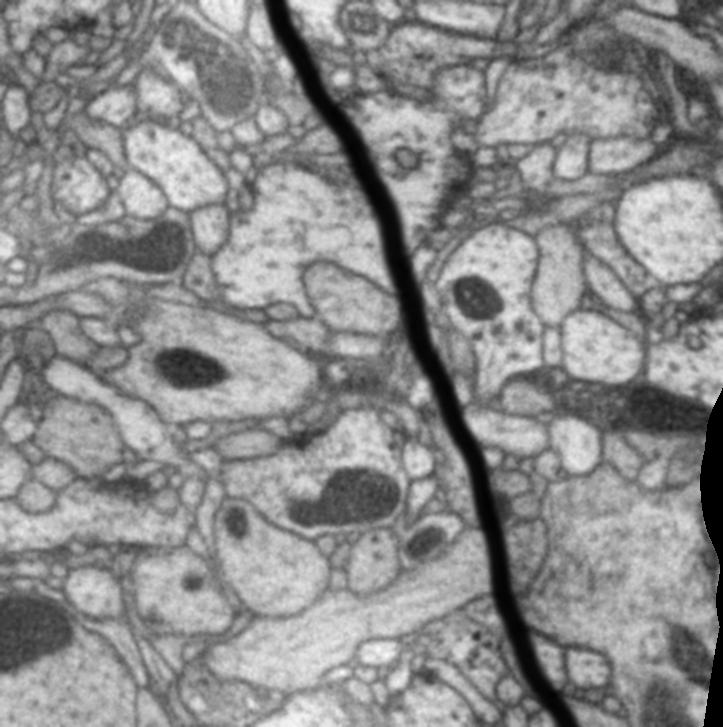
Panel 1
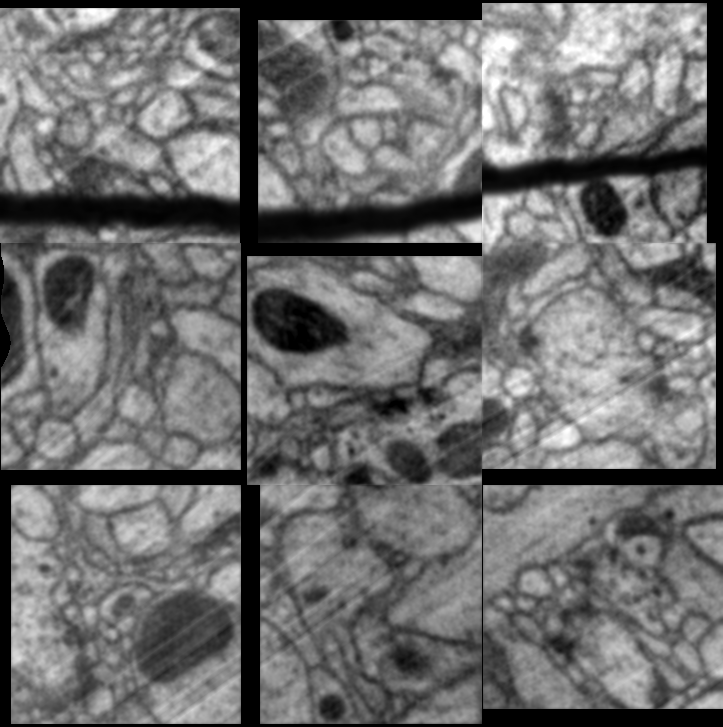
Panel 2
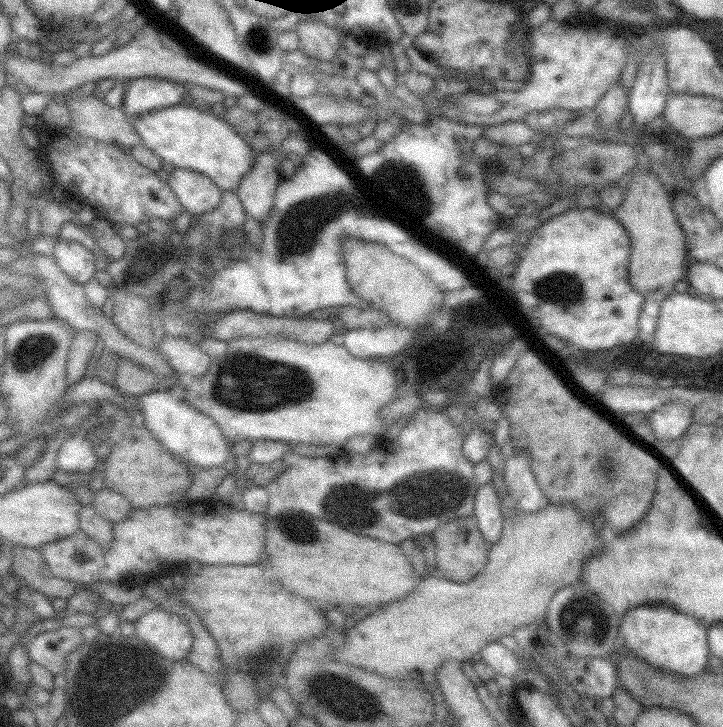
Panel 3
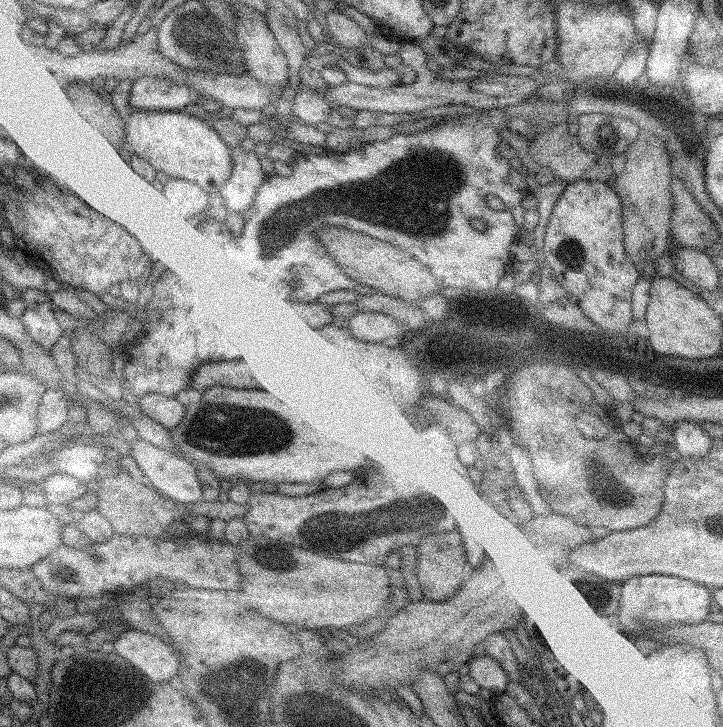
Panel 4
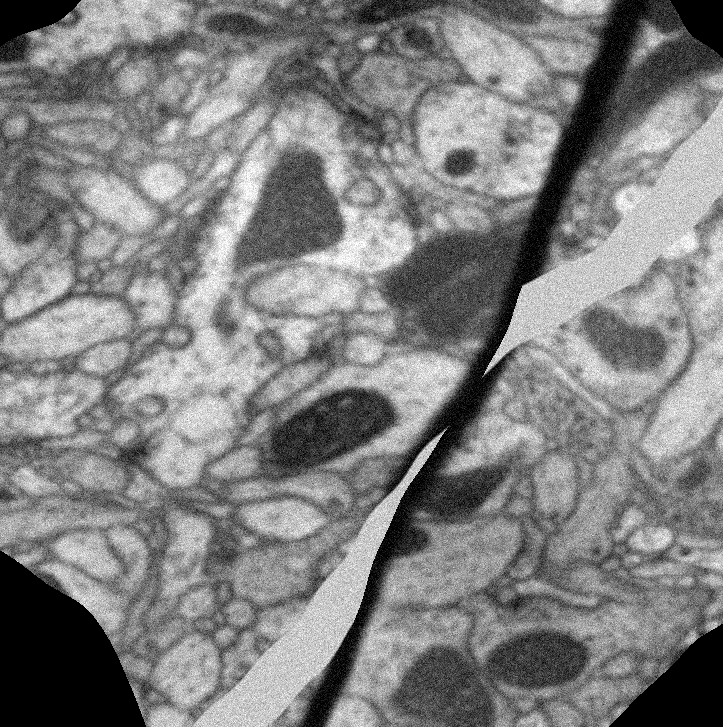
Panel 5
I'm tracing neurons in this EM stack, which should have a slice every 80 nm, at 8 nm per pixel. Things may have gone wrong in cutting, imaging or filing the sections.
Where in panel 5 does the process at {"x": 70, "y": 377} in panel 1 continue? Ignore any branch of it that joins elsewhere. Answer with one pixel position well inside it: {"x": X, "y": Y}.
{"x": 284, "y": 518}

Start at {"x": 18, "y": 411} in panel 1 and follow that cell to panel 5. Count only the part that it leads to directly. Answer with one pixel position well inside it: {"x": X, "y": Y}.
{"x": 202, "y": 601}

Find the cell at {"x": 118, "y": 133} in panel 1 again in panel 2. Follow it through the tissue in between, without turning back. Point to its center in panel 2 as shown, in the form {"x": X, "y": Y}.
{"x": 121, "y": 143}

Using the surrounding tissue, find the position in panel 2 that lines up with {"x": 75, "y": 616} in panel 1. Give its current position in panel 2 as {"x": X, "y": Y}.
{"x": 229, "y": 605}

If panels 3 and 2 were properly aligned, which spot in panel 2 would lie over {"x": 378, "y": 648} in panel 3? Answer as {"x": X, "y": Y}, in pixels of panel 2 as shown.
{"x": 438, "y": 606}

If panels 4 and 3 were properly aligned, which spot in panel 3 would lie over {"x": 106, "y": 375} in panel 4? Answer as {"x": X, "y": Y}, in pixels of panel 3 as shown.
{"x": 137, "y": 322}

